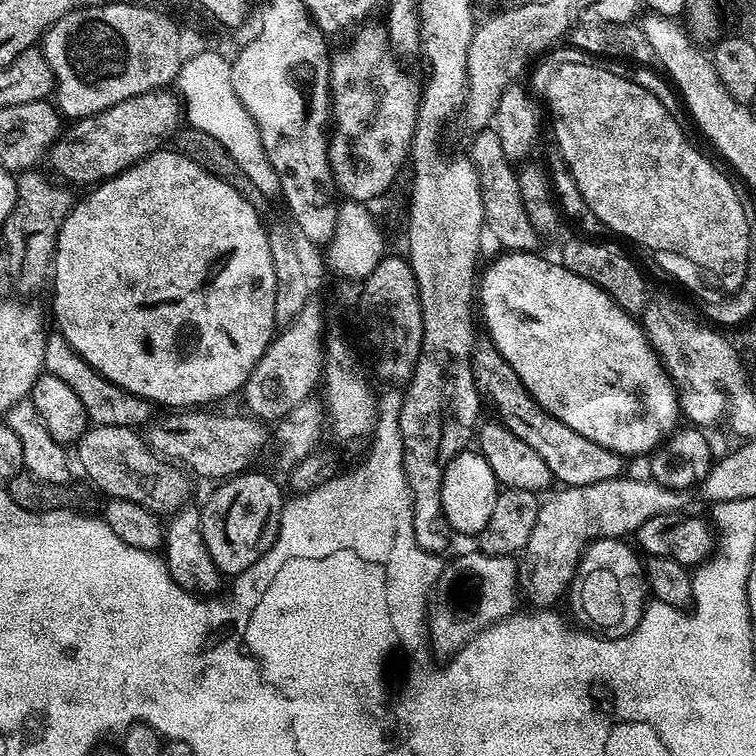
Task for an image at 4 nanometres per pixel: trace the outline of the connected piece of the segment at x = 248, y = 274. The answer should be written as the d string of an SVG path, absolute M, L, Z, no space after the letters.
M161 150L152 152L144 160L140 160L133 168L127 168L125 172L119 172L117 176L112 176L93 187L92 192L85 200L77 199L72 206L72 213L68 215L62 222L60 233L56 239L56 254L50 265L50 289L52 288L52 312L56 315L56 324L59 335L66 338L66 342L70 342L70 346L74 346L74 350L82 357L90 366L94 366L94 370L98 370L98 374L102 374L110 382L114 382L118 386L122 386L122 390L126 390L135 396L141 396L143 400L151 400L153 405L160 406L165 404L168 410L192 410L197 406L212 406L215 400L224 400L231 392L239 393L243 389L248 375L254 370L254 366L262 358L262 354L268 349L268 343L272 340L274 329L277 327L275 322L275 276L274 265L271 261L270 242L268 241L268 231L266 224L260 221L260 216L256 213L256 208L235 188L232 184L227 184L227 179L210 174L206 170L202 170L202 166L198 166L194 162L190 162L190 158L186 158L181 152L175 150Z

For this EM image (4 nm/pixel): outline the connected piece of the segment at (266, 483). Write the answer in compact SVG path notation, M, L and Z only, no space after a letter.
M249 470L229 476L217 483L212 497L200 508L200 533L214 558L214 566L225 577L235 578L254 566L276 541L280 532L280 515L284 512L286 496L264 472Z

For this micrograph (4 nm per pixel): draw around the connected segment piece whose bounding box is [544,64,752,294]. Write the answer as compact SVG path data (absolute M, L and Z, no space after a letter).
M560 64L548 76L548 85L544 88L544 96L548 99L548 112L552 115L552 132L554 143L560 148L562 158L578 186L578 194L594 210L594 214L599 218L601 225L605 229L617 232L620 236L625 236L628 240L633 240L636 246L645 249L646 245L652 244L661 248L676 248L679 252L691 256L693 260L698 260L700 264L707 264L708 267L720 268L720 272L728 272L728 294L739 293L746 278L747 262L752 251L752 236L748 233L748 216L744 213L744 204L740 201L740 196L736 193L736 188L684 137L684 132L680 129L680 124L668 113L668 108L651 92L648 88L643 88L640 84L635 84L632 80L627 80L624 76L619 76L616 72L611 72L608 68L599 68L596 64Z

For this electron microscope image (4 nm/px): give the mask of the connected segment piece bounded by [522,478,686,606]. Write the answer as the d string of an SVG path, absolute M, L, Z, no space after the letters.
M651 478L646 481L624 479L573 488L564 486L559 489L561 492L553 491L553 496L541 503L534 530L530 530L530 542L526 542L522 553L522 588L536 603L533 605L555 605L552 603L567 588L569 591L576 578L576 569L580 567L586 542L631 537L642 522L683 509L685 493L672 492Z

